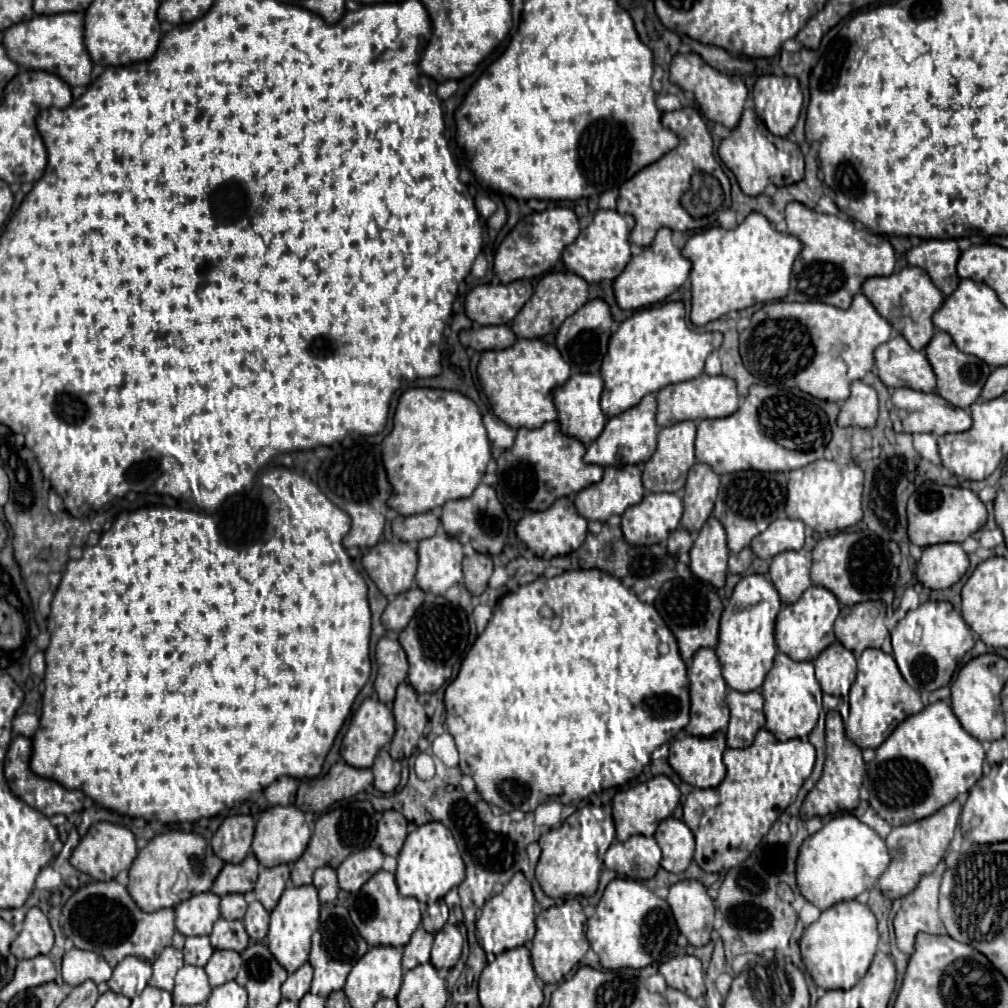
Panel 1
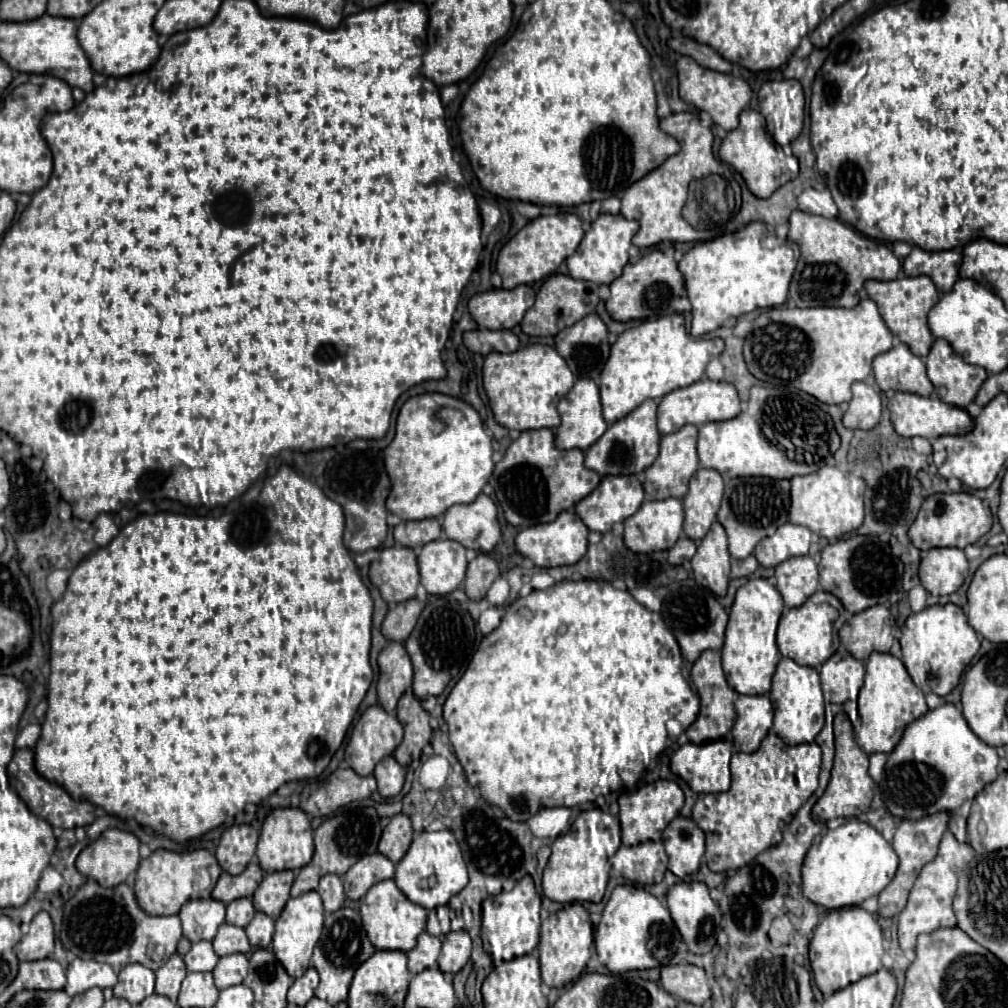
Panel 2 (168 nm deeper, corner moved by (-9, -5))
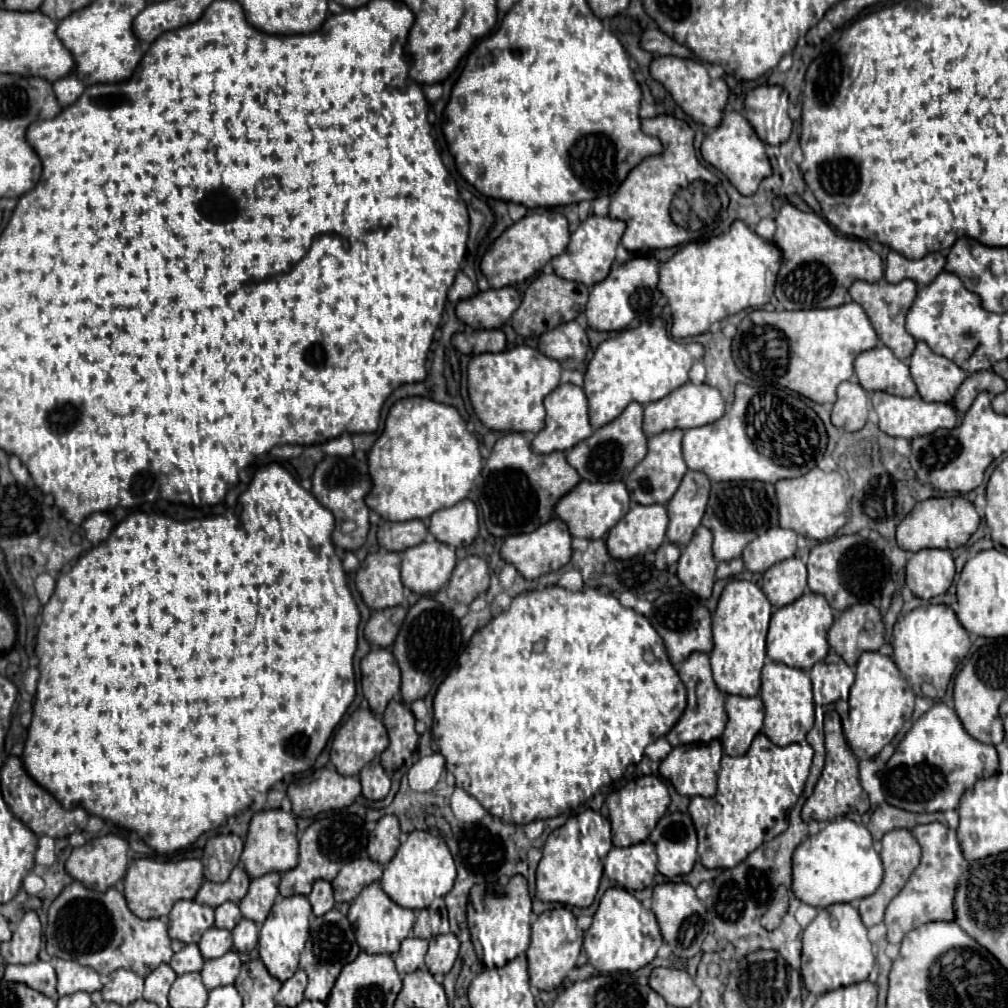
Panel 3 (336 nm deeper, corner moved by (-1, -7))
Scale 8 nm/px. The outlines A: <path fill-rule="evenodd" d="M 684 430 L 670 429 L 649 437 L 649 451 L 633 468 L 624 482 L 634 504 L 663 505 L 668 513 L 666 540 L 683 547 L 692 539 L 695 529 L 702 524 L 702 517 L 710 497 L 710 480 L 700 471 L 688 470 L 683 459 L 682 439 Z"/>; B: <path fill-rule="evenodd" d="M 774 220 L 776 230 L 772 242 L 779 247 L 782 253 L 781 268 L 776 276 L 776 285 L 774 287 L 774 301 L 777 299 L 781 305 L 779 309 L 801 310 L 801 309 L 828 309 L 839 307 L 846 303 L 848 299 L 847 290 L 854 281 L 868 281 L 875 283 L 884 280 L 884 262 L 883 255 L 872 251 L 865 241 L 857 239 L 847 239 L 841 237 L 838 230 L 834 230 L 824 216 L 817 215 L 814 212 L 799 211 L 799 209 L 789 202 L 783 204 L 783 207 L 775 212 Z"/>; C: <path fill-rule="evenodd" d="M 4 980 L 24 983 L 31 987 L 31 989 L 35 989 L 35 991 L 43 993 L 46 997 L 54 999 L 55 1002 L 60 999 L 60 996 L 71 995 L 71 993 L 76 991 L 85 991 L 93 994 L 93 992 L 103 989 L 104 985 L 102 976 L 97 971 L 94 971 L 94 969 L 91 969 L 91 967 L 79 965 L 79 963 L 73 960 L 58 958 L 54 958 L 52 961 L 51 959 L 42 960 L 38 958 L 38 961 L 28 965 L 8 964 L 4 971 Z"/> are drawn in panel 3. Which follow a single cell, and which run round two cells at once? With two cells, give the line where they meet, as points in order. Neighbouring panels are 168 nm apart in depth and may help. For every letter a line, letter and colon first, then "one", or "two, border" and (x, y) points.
A: two, border (687, 469), (677, 487), (666, 505)
B: one
C: two, border (52, 960), (56, 977), (55, 990), (60, 995)

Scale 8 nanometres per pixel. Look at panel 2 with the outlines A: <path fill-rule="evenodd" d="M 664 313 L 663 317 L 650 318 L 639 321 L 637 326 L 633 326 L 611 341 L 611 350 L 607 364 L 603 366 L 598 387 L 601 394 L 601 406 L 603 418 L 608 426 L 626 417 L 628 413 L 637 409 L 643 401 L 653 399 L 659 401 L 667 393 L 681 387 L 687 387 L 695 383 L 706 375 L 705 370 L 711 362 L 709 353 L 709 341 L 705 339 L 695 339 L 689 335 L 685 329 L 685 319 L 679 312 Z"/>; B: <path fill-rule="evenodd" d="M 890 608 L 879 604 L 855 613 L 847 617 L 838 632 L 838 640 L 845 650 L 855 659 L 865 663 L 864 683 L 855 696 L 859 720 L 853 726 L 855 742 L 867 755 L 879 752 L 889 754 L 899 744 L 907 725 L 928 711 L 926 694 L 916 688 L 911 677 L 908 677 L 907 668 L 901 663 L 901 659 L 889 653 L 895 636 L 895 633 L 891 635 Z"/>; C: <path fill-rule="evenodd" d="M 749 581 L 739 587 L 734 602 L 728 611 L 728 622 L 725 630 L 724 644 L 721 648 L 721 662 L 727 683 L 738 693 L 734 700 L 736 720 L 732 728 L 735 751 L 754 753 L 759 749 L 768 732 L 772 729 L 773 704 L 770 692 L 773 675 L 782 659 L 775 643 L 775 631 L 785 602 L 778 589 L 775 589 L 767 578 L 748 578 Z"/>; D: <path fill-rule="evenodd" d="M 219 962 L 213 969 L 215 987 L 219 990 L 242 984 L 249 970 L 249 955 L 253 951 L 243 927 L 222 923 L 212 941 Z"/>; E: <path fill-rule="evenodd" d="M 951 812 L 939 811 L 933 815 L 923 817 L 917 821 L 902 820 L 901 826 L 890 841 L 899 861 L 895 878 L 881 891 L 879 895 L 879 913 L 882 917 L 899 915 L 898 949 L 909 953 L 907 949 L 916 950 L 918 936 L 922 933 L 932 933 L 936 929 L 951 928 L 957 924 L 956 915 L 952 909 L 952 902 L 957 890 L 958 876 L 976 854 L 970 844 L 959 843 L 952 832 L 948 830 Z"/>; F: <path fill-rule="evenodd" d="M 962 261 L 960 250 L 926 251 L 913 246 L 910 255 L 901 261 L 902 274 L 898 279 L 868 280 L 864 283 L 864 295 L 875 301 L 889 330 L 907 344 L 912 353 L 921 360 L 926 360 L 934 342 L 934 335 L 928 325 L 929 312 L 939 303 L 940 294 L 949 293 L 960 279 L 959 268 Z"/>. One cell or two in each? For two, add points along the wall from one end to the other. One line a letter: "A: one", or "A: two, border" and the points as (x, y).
A: one
B: two, border (888, 652), (874, 651), (866, 659), (866, 662)
C: two, border (738, 694), (754, 694), (769, 694)
D: two, border (248, 955), (243, 952), (232, 952), (224, 954), (220, 958)
E: two, border (948, 830), (940, 838), (940, 843), (934, 857), (915, 876), (906, 904), (899, 914)
F: two, border (901, 274), (907, 276), (926, 274), (940, 293)

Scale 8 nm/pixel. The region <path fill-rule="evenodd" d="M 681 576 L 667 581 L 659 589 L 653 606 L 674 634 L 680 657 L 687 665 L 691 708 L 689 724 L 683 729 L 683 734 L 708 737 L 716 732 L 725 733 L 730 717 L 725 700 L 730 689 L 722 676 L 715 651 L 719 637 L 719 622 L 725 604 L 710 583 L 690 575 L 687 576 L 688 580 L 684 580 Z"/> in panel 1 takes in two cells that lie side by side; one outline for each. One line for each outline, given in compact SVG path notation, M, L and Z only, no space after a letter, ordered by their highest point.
M690 575L687 576L688 580L684 580L681 576L667 581L659 589L658 597L653 600L653 606L664 620L667 628L674 634L682 661L686 665L690 665L695 652L699 648L715 649L717 646L719 622L725 604L710 583L703 582L698 577Z
M699 648L695 652L690 665L687 665L689 681L689 695L691 708L689 712L689 724L683 729L684 735L708 737L716 732L725 733L729 723L729 708L725 698L729 694L729 687L721 672L720 662L715 649Z

